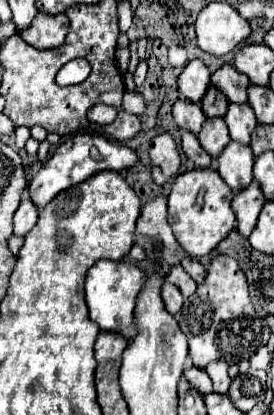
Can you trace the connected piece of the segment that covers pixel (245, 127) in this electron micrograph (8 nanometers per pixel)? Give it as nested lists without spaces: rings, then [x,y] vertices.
[[[230,103],[228,111],[224,115],[224,121],[226,121],[226,125],[230,129],[230,137],[234,141],[244,143],[244,145],[250,143],[250,133],[256,127],[256,115],[248,103],[242,103],[242,105]]]

